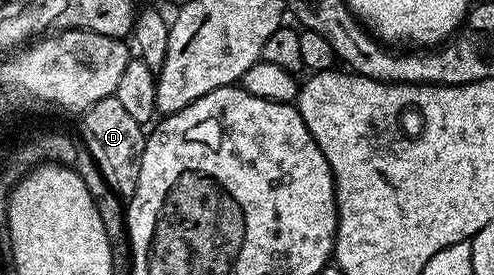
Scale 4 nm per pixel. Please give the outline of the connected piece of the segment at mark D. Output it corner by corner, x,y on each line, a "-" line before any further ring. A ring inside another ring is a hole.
117,96
99,99
91,108
80,114
81,133
79,140
85,150
95,159
103,179
117,192
118,197
128,199
133,196
139,183
139,163
145,150
146,130
119,103

